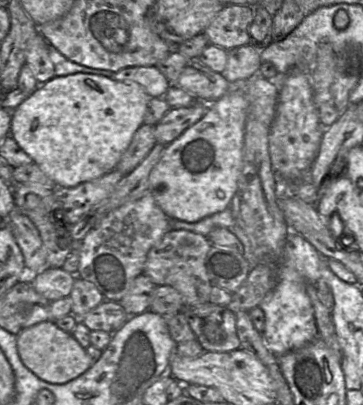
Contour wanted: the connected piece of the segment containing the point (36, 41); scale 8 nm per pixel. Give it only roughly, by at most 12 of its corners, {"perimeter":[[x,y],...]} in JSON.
{"perimeter":[[28,41],[25,64],[39,85],[56,76],[48,41]]}

